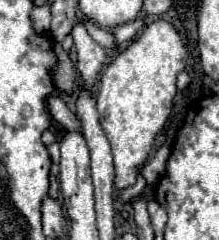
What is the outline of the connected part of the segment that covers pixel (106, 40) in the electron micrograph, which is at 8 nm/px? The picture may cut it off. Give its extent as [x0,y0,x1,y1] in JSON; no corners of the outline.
[82,20,114,50]

